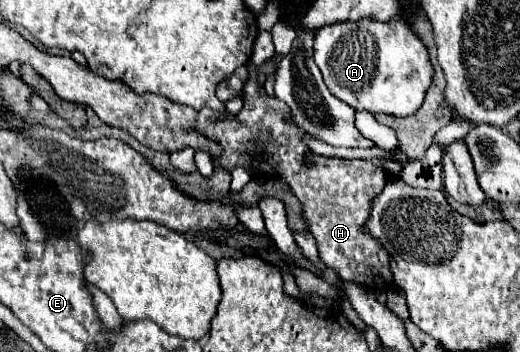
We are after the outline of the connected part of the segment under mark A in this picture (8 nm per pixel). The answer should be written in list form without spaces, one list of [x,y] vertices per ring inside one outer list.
[[[393,17],[387,23],[341,21],[325,25],[315,33],[313,47],[315,63],[319,65],[329,91],[357,111],[407,117],[421,107],[433,81],[427,47],[401,17]]]

